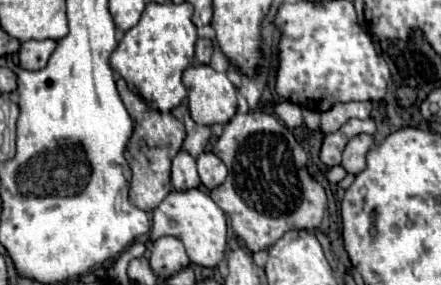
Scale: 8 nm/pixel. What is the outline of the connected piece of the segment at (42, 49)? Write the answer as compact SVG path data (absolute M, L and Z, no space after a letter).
M27 40L27 42L21 42L19 46L19 66L25 68L25 70L41 70L51 52L55 50L55 44L53 40Z

